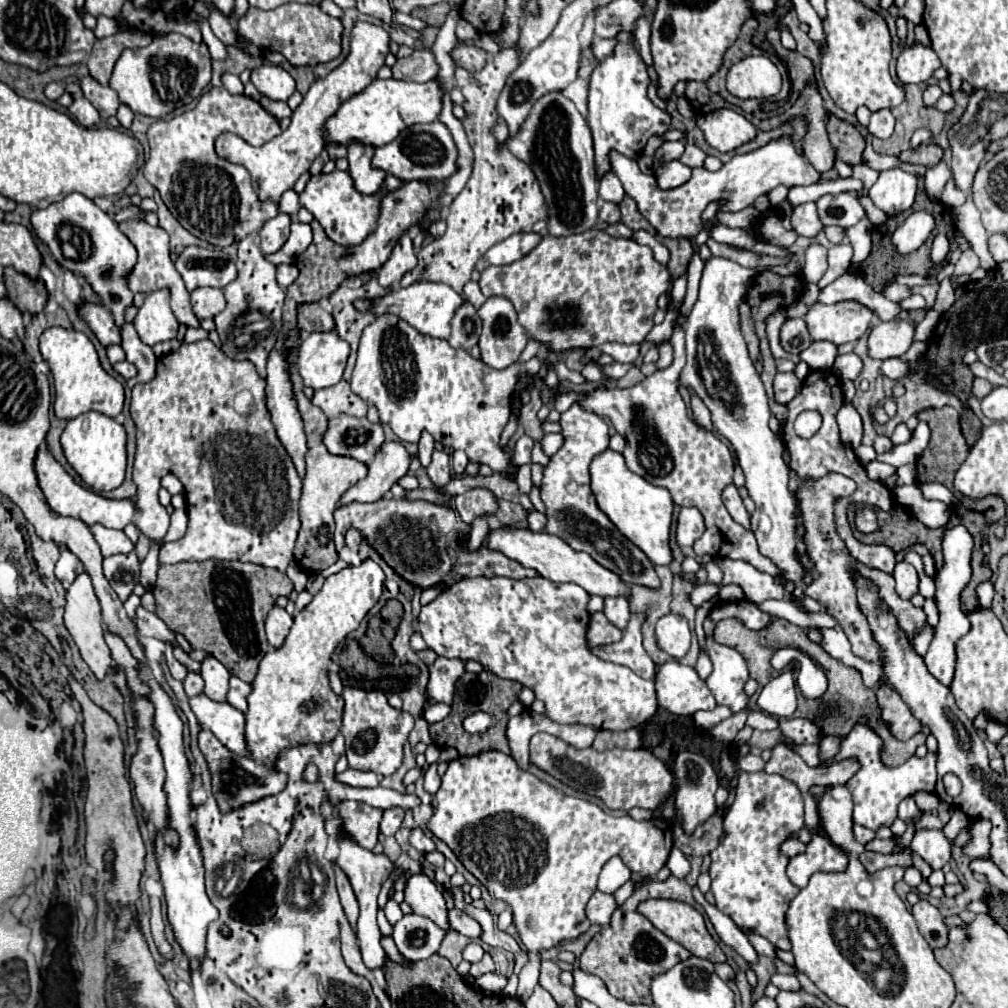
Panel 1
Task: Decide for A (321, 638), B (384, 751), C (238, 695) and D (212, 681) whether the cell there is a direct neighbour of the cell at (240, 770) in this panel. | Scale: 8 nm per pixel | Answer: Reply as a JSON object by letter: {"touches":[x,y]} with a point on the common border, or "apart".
{"A":{"touches":[258,760]},"B":"apart","C":"apart","D":"apart"}

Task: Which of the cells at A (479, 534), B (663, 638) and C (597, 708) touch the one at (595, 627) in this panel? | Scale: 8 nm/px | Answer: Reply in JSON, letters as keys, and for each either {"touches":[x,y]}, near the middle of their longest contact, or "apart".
{"A":"apart","B":"apart","C":{"touches":[585,633]}}

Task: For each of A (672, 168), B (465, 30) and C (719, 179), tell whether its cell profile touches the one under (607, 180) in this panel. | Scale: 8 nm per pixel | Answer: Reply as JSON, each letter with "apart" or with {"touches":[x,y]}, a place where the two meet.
{"A":"apart","B":"apart","C":{"touches":[619,180]}}

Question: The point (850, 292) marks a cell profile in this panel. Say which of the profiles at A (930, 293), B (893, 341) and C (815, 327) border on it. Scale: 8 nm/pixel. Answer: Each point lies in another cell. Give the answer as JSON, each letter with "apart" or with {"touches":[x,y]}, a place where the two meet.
{"A":{"touches":[922,296]},"B":{"touches":[887,320]},"C":{"touches":[851,300]}}

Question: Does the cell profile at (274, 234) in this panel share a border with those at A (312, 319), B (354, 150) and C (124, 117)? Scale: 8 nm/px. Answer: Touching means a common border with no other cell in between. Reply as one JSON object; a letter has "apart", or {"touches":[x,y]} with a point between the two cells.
{"A":"apart","B":"apart","C":"apart"}

